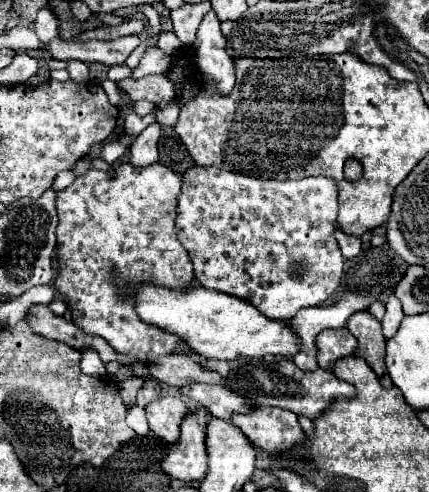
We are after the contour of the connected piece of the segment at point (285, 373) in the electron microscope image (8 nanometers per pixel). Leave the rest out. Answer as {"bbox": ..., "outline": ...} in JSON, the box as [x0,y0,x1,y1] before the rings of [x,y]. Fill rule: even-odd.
{"bbox":[196,356,356,420],"outline":[[[196,356],[196,360],[204,368],[216,370],[218,374],[222,374],[228,380],[228,388],[234,390],[236,394],[242,394],[242,396],[246,396],[246,398],[254,400],[256,404],[262,404],[262,406],[278,406],[278,408],[292,410],[294,414],[306,416],[310,420],[320,418],[336,400],[356,396],[356,388],[352,384],[336,378],[332,372],[326,372],[322,368],[318,368],[314,372],[304,372],[288,358],[280,358],[272,364],[268,364],[266,360],[260,360],[260,358],[252,358],[252,360],[244,360],[244,358],[208,360],[202,356]]]}

